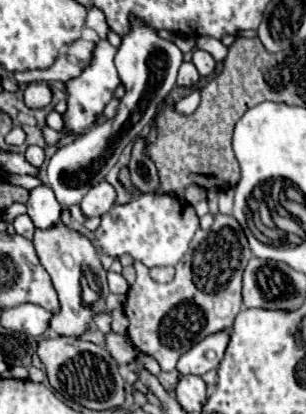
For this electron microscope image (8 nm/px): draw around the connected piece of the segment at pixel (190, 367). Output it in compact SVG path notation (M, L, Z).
M217 331L215 335L209 335L207 339L199 341L195 347L191 347L177 363L177 371L181 375L205 375L211 369L217 369L227 343L229 343L231 331Z

